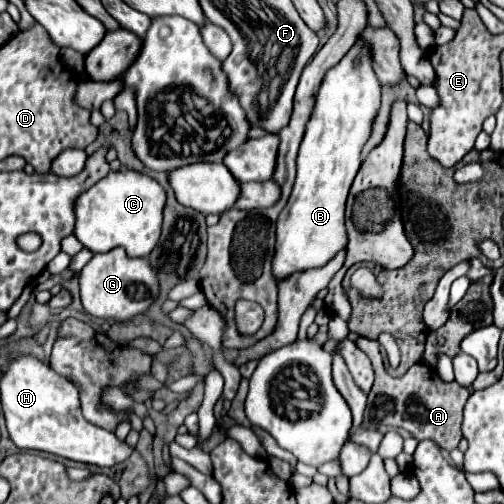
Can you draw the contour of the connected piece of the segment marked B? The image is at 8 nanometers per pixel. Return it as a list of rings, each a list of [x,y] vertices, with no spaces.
[[[358,40],[348,54],[326,72],[320,84],[298,152],[294,190],[276,224],[276,254],[272,262],[276,280],[326,264],[348,242],[344,228],[346,196],[360,168],[362,148],[372,136],[372,124],[378,116],[382,96],[382,86],[378,76],[374,76],[372,62],[370,48]]]

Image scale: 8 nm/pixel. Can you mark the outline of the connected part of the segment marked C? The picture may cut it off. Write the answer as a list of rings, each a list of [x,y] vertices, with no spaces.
[[[134,170],[110,172],[76,200],[74,236],[94,254],[124,246],[128,256],[144,258],[160,240],[164,206],[166,190],[154,178]]]

